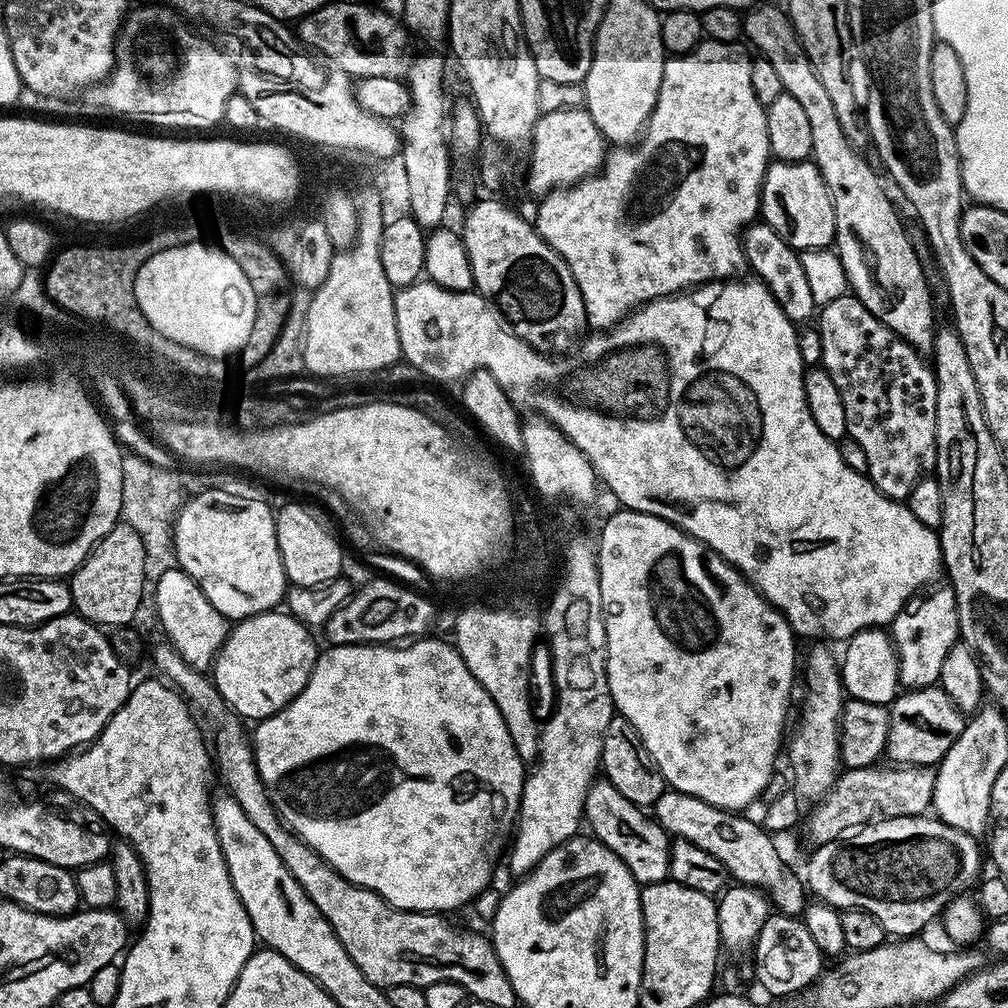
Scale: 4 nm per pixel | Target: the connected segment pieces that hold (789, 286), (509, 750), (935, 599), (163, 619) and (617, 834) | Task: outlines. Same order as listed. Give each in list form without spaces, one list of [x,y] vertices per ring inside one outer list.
[[[763,222],[750,224],[745,229],[742,239],[749,269],[754,270],[753,275],[767,286],[768,292],[782,307],[782,312],[795,324],[802,324],[811,316],[813,319],[818,306],[814,302],[810,282],[807,281],[806,272],[802,269],[797,249],[790,247],[772,227]]]
[[[416,638],[403,646],[386,643],[325,647],[325,652],[323,649],[317,655],[308,685],[281,712],[259,721],[255,725],[256,736],[254,732],[250,743],[254,749],[260,780],[266,786],[272,803],[278,806],[281,820],[326,863],[336,868],[342,878],[354,882],[359,888],[376,892],[394,908],[405,908],[407,912],[448,914],[451,908],[460,908],[470,903],[475,896],[482,895],[484,887],[491,882],[496,839],[507,832],[509,835],[518,820],[526,764],[521,760],[518,750],[514,750],[510,730],[506,730],[506,722],[502,722],[502,714],[498,714],[498,706],[494,706],[494,698],[490,698],[482,682],[470,674],[455,643],[430,639]]]
[[[951,586],[923,596],[909,600],[904,611],[899,612],[890,625],[896,661],[900,664],[900,682],[908,690],[931,688],[939,681],[942,662],[946,662],[946,654],[950,654],[960,635],[956,599]]]
[[[180,567],[166,570],[155,580],[156,616],[164,627],[167,643],[178,650],[180,657],[191,668],[208,670],[213,660],[220,653],[220,647],[228,637],[230,621],[223,616],[213,604],[208,601],[206,594],[196,585],[194,578],[187,576]]]
[[[603,778],[597,779],[592,785],[592,789],[586,794],[586,802],[584,803],[584,820],[592,828],[593,837],[600,840],[607,846],[610,851],[618,858],[622,858],[624,864],[631,872],[631,876],[640,885],[657,884],[669,877],[669,850],[671,848],[671,839],[669,833],[664,831],[655,819],[650,818],[649,813],[645,809],[640,808],[634,802],[630,802],[626,798],[622,798],[622,794],[618,794],[618,790],[614,790],[614,786],[610,781]]]

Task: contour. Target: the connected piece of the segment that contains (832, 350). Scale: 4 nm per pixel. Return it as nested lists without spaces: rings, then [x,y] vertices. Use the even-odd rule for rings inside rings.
[[[845,294],[823,305],[819,318],[820,360],[840,395],[847,435],[866,450],[866,475],[882,495],[907,501],[918,481],[936,467],[933,369],[921,353],[874,318],[855,295]]]

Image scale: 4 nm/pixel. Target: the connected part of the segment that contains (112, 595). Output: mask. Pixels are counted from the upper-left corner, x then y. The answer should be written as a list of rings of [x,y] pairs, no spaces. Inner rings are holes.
[[[123,522],[114,525],[110,534],[92,547],[91,554],[70,577],[75,615],[105,629],[120,628],[130,623],[144,600],[144,584],[148,580],[145,558],[142,540],[134,526]]]

